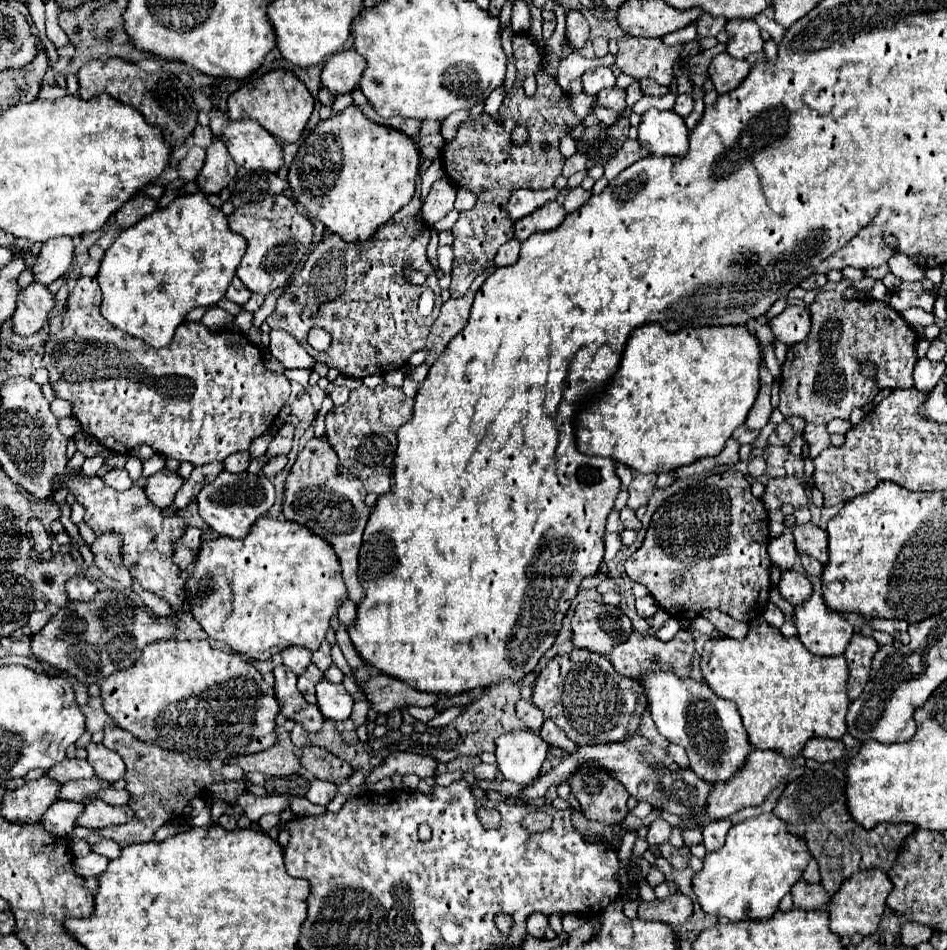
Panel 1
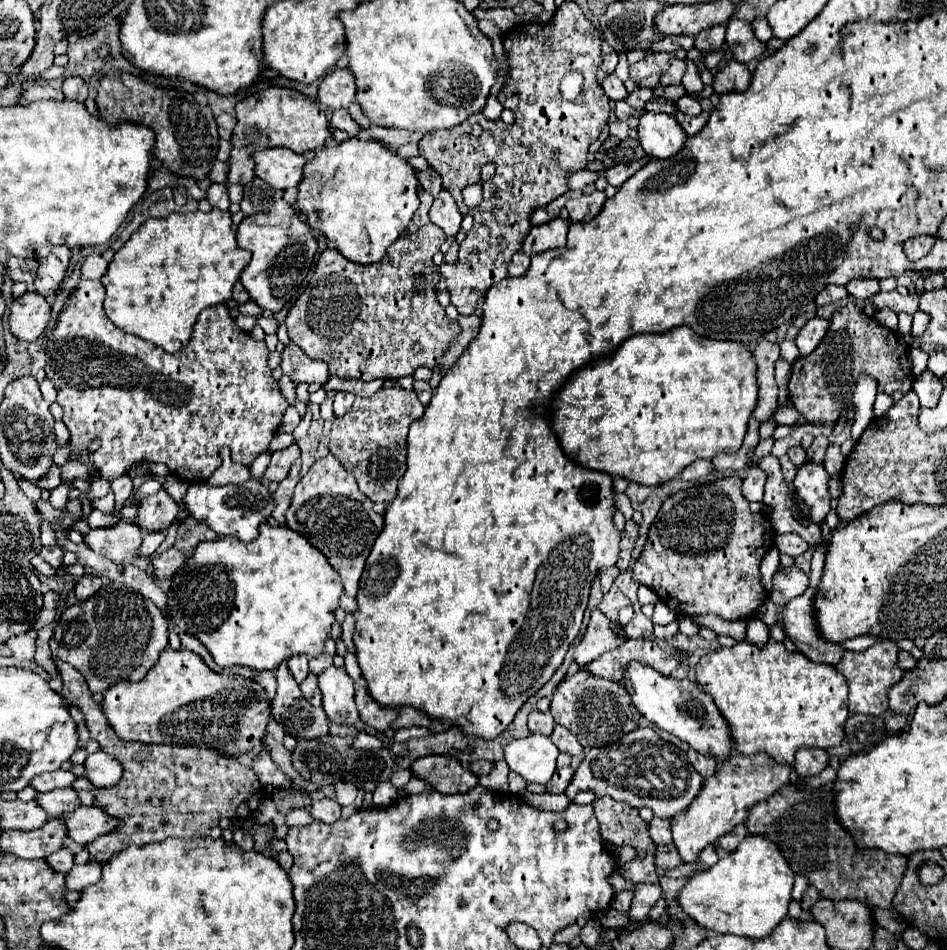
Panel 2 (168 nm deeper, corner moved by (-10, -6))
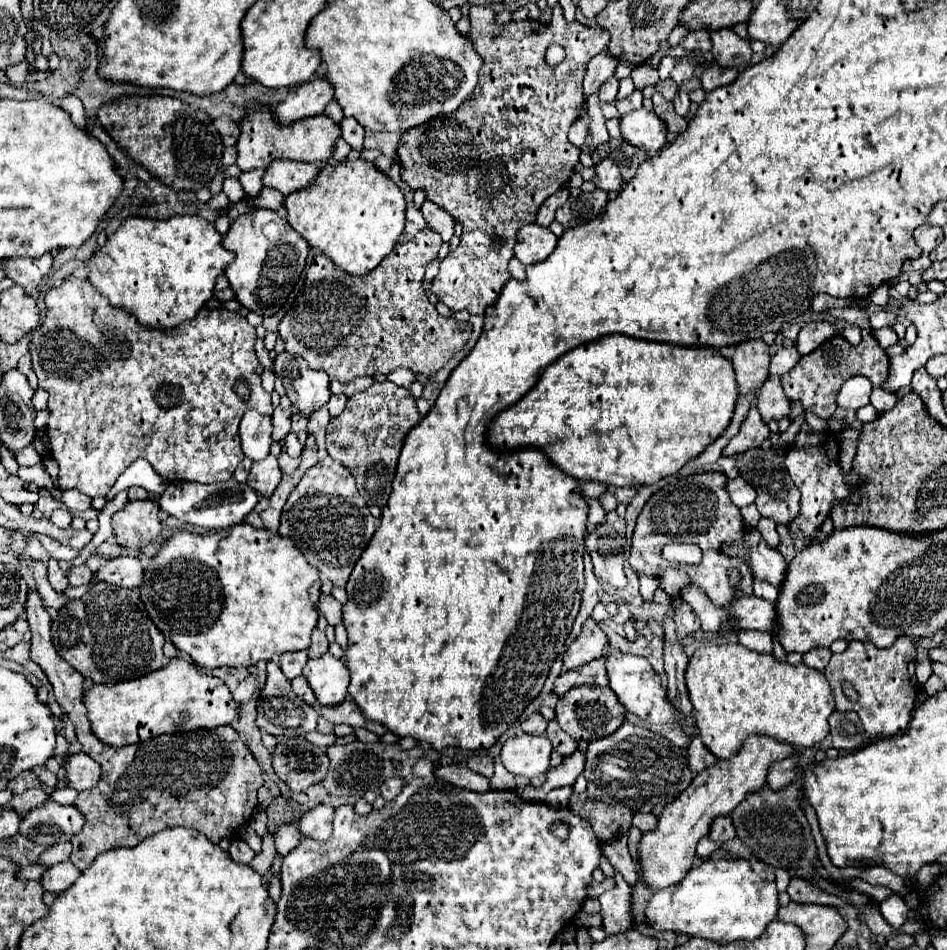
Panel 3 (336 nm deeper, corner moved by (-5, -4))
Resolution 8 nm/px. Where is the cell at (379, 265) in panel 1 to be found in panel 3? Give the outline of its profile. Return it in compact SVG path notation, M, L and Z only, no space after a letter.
M423 228L413 240L399 242L383 262L367 276L351 276L335 266L335 262L323 254L317 254L307 270L307 280L299 298L295 298L289 312L279 324L279 336L285 340L285 350L303 356L311 368L325 370L331 380L349 382L357 376L389 374L399 366L411 372L421 372L427 378L437 372L455 352L459 352L471 336L467 322L455 322L441 316L433 304L429 304L423 290L423 274L429 260L433 260L441 248L441 238L431 228Z

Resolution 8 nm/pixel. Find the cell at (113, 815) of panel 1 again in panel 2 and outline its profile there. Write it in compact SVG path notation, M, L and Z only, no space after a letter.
M80 806L76 808L76 812L72 812L72 816L60 818L64 820L64 824L68 824L68 836L76 844L88 844L94 838L112 832L112 828L116 828L118 824L118 820L114 820L96 806Z

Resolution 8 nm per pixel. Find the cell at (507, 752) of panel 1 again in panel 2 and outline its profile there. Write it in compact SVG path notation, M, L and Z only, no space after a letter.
M530 734L522 740L512 740L504 746L504 756L512 772L520 774L526 782L546 784L556 768L558 748L548 736Z

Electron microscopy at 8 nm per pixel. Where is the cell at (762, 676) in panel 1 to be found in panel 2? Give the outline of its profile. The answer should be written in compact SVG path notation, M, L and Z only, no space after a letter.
M768 640L764 648L756 648L750 642L738 642L732 648L720 648L708 652L696 664L696 682L702 686L704 692L712 694L714 704L718 706L720 714L728 722L732 732L732 742L736 750L744 756L766 752L780 764L790 764L790 782L793 785L800 783L796 774L794 754L802 746L814 748L830 748L838 746L844 738L844 722L850 716L848 712L848 684L844 676L834 666L824 666L810 662L800 652L788 652L782 642Z

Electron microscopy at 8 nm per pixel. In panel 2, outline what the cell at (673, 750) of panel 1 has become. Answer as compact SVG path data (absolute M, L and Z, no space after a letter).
M688 750L688 760L690 764L702 774L702 778L708 778L716 772L716 764L718 764L718 758L716 756L710 756L710 754L700 754L696 750Z

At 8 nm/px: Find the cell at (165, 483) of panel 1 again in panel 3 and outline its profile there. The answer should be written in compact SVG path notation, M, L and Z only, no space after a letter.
M131 500L125 504L123 510L113 514L113 532L121 546L125 548L145 548L161 534L161 520L159 520L159 504L155 500Z

